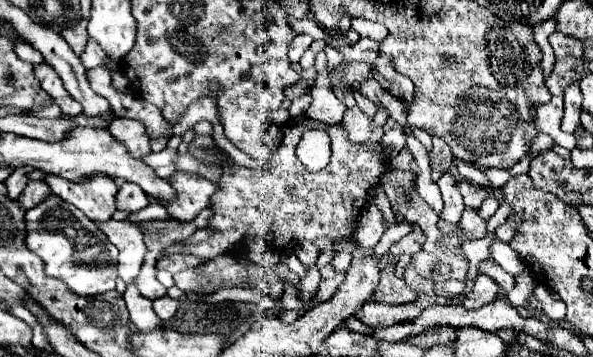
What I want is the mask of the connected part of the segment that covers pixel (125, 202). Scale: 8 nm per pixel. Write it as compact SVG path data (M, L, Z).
M128 181L122 183L118 193L116 193L116 207L120 211L134 213L134 211L144 209L148 203L150 203L148 195L136 183L128 183Z

